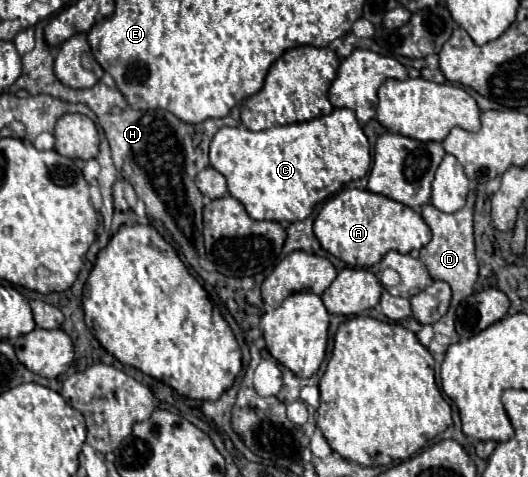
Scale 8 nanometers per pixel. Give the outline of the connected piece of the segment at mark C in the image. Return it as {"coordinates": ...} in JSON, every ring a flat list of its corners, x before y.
{"coordinates":[[334,108,328,116,288,126,274,126,262,132,252,132,244,126,222,126,210,142,210,164,226,178,228,190,238,198,254,220,296,222,308,218,318,202,334,196,344,184,366,176,370,168,370,144,364,136,354,110]]}

